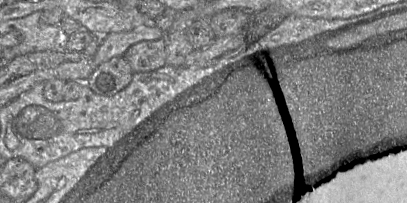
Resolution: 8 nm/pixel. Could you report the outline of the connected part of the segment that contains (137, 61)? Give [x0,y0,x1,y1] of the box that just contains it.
[123,39,166,73]

